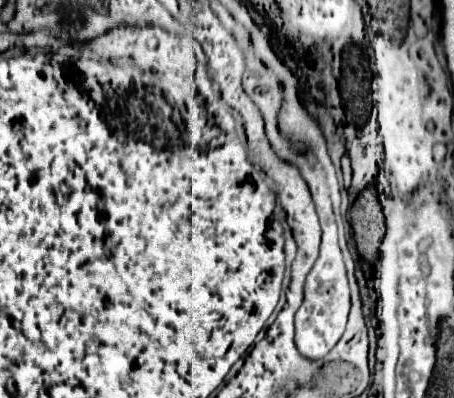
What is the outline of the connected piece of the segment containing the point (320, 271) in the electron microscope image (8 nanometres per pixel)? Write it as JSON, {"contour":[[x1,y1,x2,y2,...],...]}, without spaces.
{"contour":[[314,190,314,200,322,224,322,244,320,244,320,256,310,270,310,276,306,278,306,290,304,290,304,304,296,312,296,348,298,352,308,360,322,360,342,338,348,314,350,314,350,286,346,276,344,258,338,246,338,228,332,212,330,196,320,196,320,190]]}

